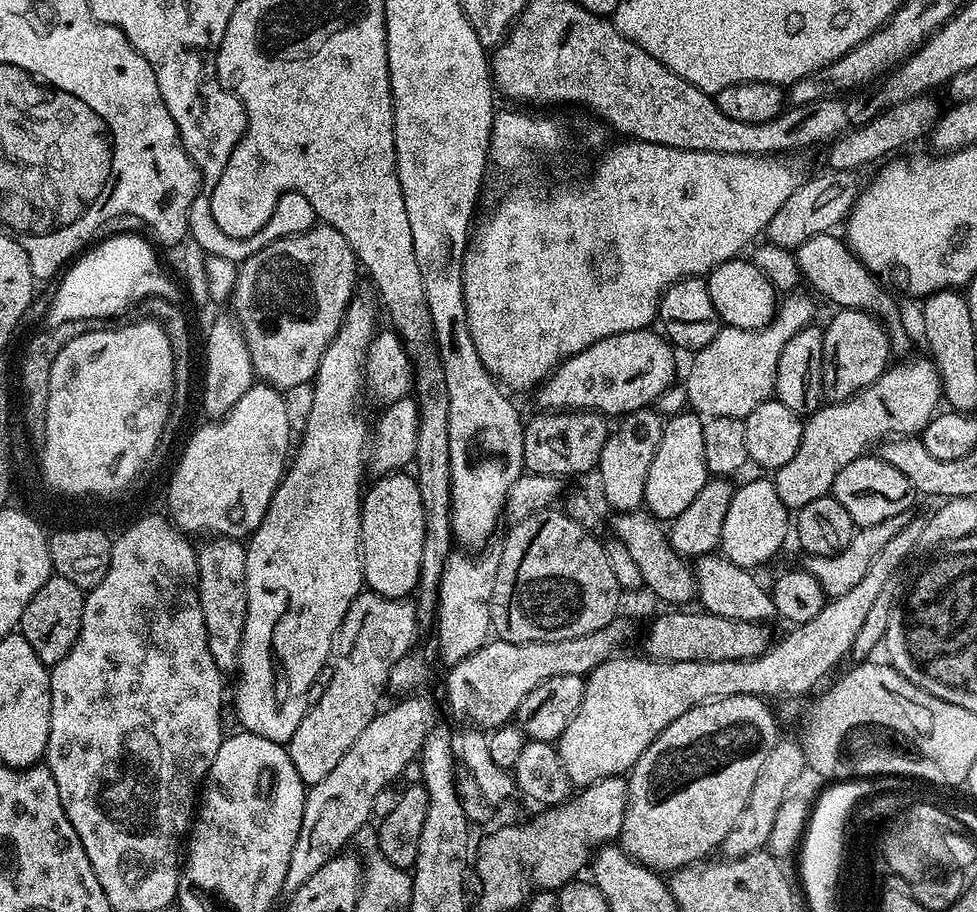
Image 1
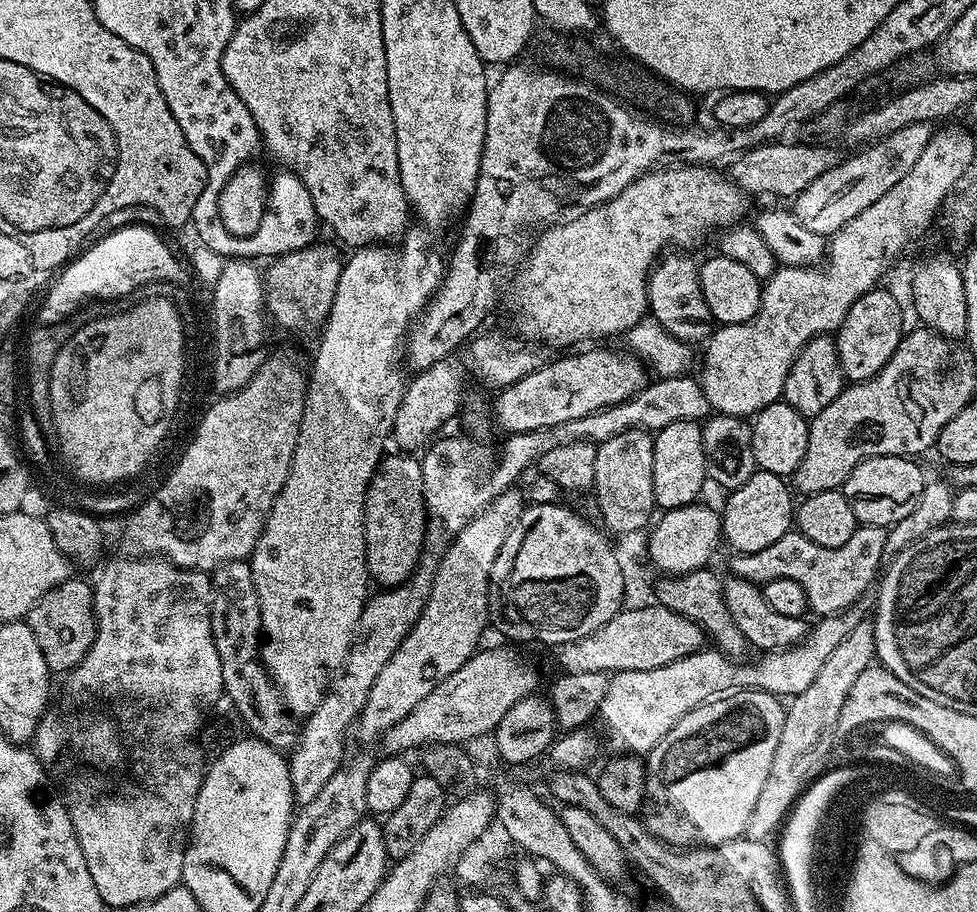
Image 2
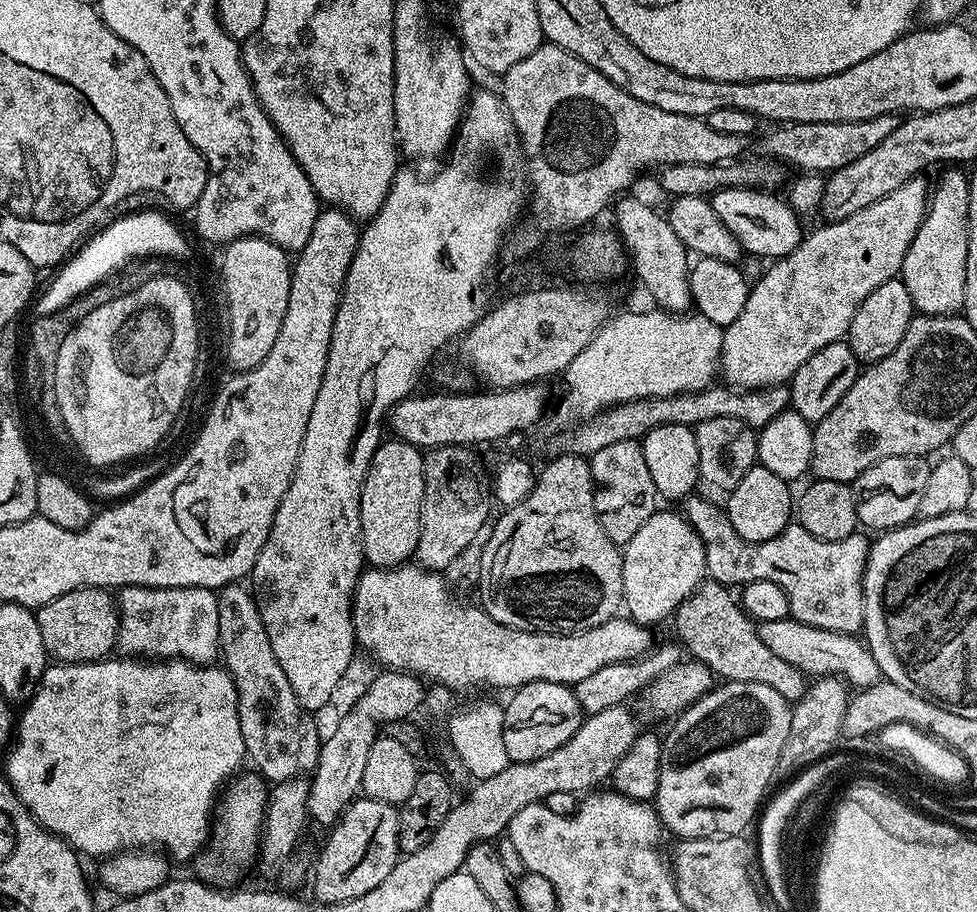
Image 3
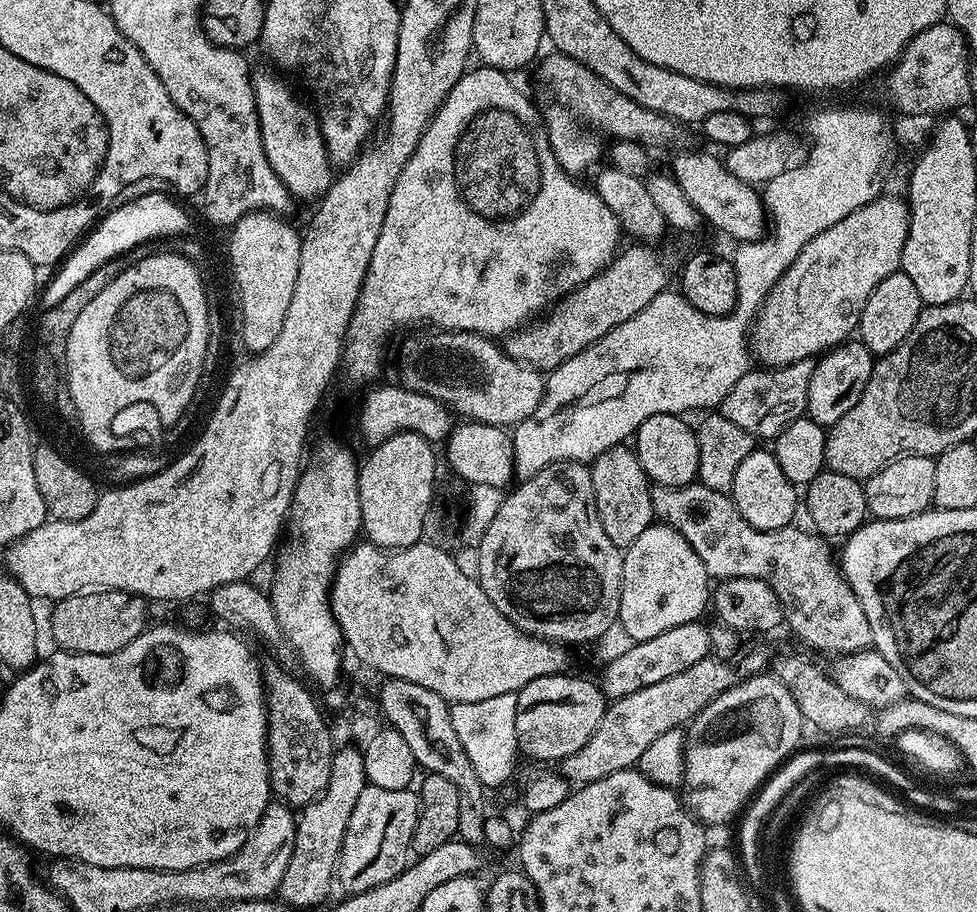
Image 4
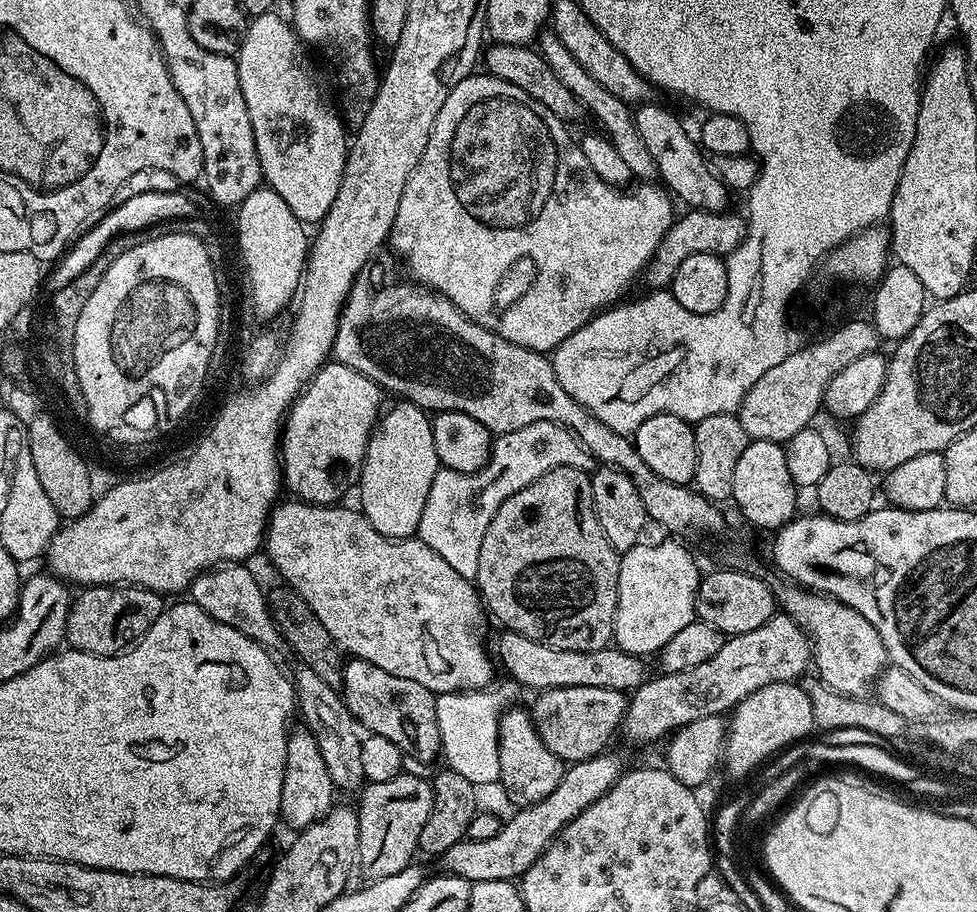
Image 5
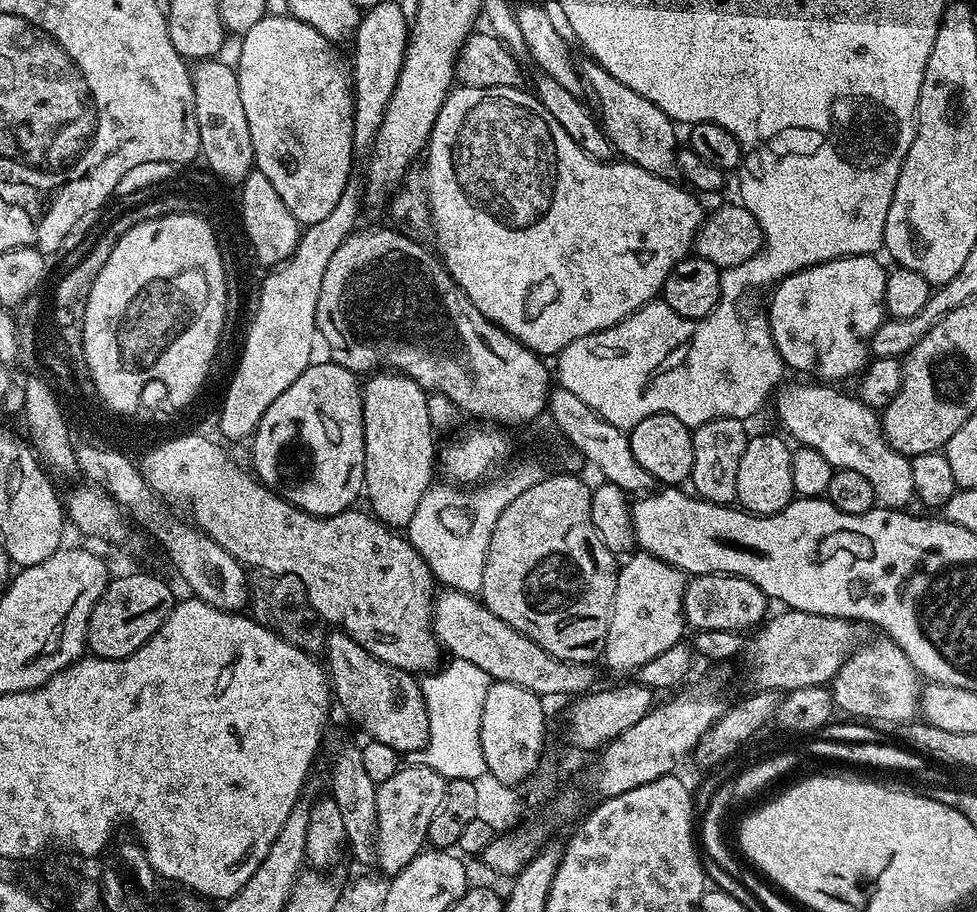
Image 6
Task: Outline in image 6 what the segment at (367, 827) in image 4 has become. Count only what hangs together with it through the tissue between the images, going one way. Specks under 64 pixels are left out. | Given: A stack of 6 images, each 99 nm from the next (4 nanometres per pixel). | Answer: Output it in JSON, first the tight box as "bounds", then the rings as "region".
{"bounds":[375,763,445,874],"region":[[[413,763],[413,768],[400,766],[392,777],[377,783],[377,824],[375,863],[384,874],[401,872],[425,847],[430,830],[430,818],[442,802],[445,779],[423,764]]]}

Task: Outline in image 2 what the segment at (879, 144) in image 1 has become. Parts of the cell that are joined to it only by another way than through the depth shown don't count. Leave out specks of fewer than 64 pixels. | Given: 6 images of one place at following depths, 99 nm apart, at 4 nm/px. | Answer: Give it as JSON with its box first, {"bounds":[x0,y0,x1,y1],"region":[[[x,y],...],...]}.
{"bounds":[727,142,842,198],"region":[[[773,142],[759,144],[747,152],[741,152],[727,165],[727,175],[732,183],[747,192],[751,197],[756,196],[788,196],[795,198],[799,192],[806,190],[814,178],[826,174],[826,170],[834,170],[842,159],[841,153],[832,148],[826,148],[820,142],[804,142],[808,144],[784,144],[788,142]]]}

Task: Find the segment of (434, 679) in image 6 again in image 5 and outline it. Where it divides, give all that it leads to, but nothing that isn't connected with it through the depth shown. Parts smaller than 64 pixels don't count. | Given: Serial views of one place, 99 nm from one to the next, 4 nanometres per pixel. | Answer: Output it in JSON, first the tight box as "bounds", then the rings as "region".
{"bounds":[436,679,518,784],"region":[[[505,679],[505,684],[497,683],[495,686],[478,688],[471,692],[442,692],[436,696],[436,714],[438,716],[438,734],[440,735],[440,751],[443,763],[453,768],[462,778],[466,778],[471,784],[499,781],[499,722],[500,717],[513,703],[511,701],[518,693],[518,685],[515,680]]]}

